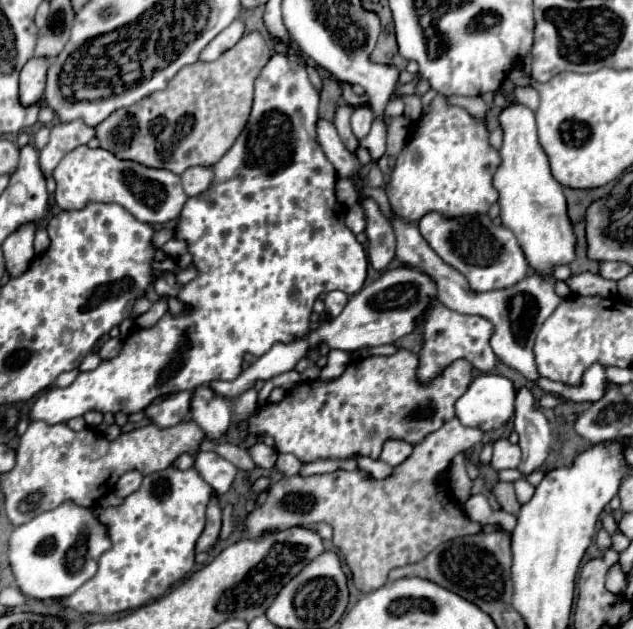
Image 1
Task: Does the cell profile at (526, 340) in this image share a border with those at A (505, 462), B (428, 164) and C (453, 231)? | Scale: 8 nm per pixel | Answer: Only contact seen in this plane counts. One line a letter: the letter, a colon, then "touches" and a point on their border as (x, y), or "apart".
A: apart
B: touches (403, 217)
C: touches (458, 270)

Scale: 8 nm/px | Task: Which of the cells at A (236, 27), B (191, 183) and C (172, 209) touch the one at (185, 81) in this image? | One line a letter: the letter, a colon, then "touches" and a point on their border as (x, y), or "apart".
A: touches (223, 52)
B: touches (196, 165)
C: touches (139, 162)

